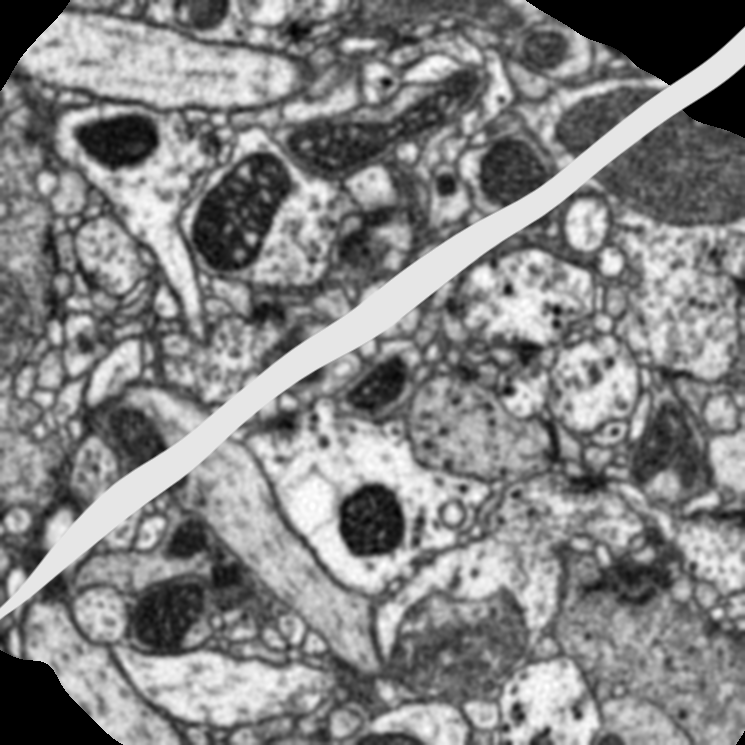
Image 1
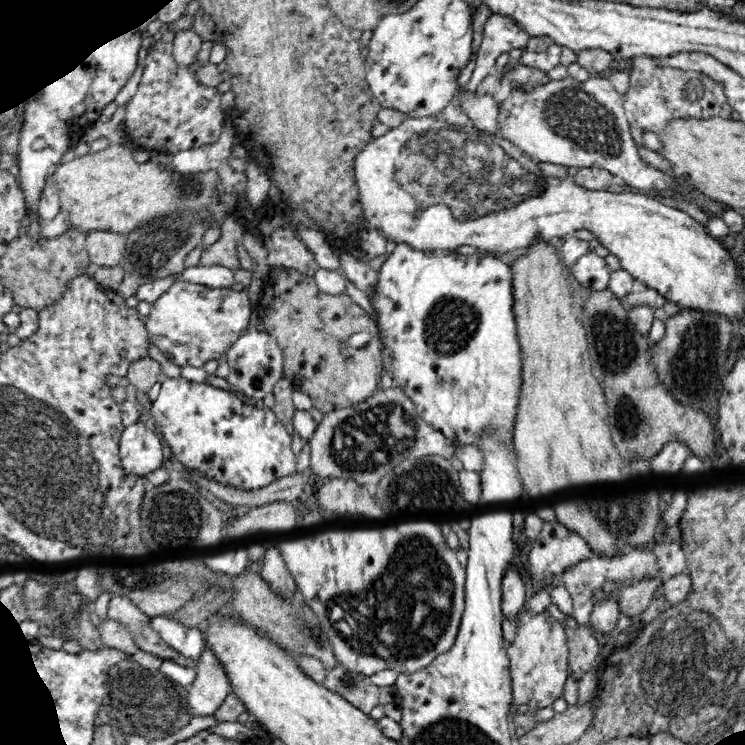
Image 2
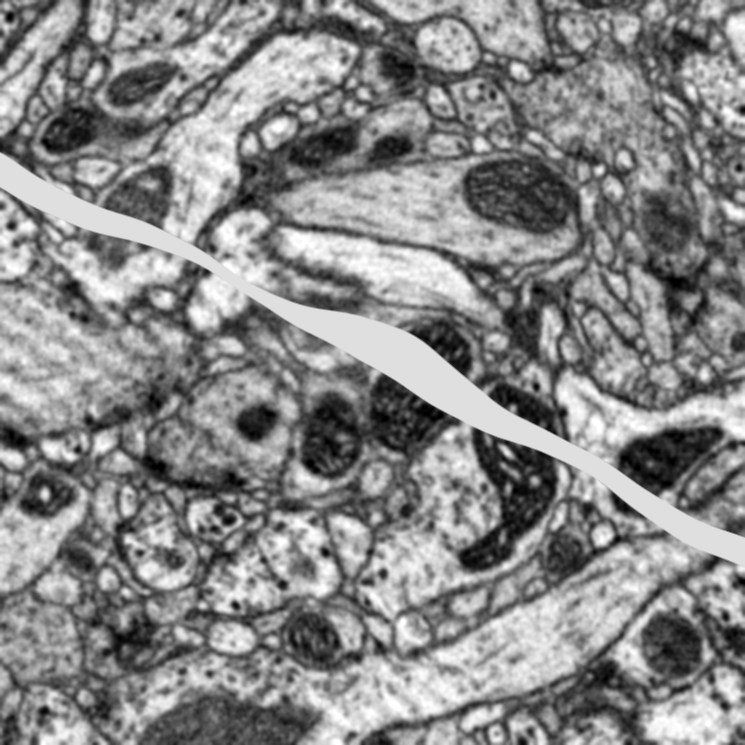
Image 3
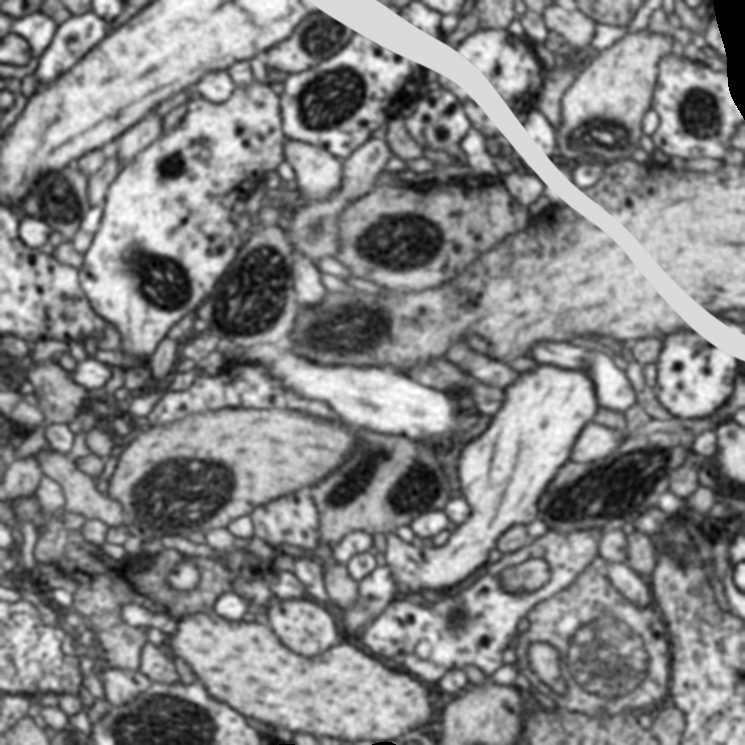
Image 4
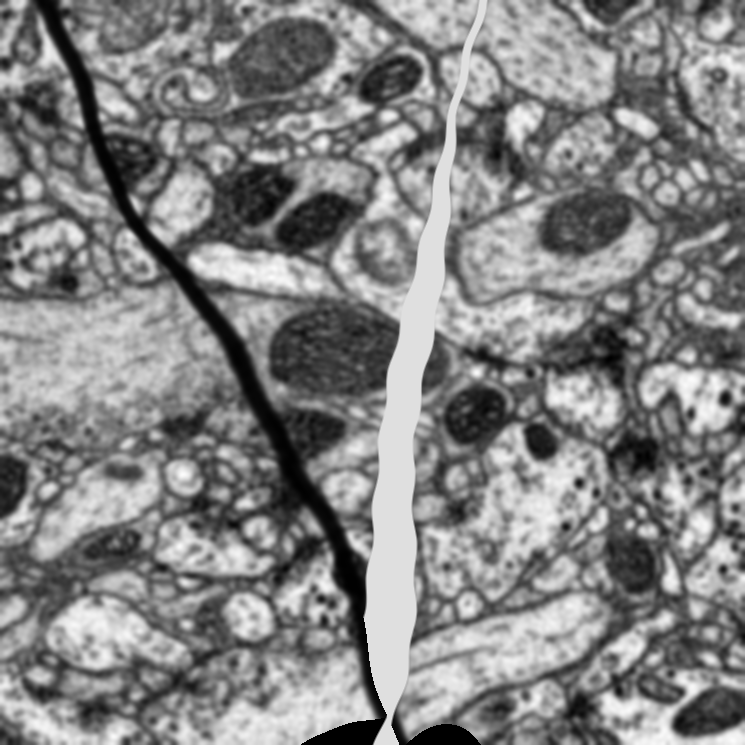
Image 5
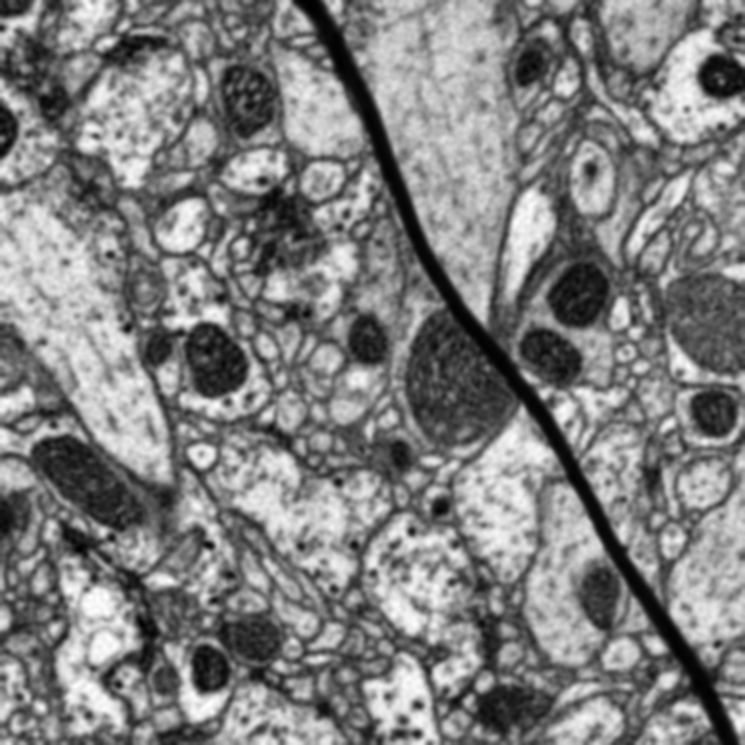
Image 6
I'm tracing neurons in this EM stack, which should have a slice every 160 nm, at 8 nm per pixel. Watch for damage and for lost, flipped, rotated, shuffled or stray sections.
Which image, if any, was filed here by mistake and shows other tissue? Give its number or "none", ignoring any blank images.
none

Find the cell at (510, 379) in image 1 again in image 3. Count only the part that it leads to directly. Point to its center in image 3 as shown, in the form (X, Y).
(209, 519)

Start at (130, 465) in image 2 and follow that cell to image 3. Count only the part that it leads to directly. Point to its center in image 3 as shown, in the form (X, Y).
(235, 638)

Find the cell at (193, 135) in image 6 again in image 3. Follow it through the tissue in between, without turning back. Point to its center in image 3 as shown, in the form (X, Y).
(63, 589)

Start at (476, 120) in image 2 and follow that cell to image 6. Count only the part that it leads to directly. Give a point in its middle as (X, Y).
(591, 180)

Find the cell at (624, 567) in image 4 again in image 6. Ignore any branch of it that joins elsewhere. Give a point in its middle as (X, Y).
(653, 216)

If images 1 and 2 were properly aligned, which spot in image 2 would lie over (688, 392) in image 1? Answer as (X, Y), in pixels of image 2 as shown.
(118, 278)

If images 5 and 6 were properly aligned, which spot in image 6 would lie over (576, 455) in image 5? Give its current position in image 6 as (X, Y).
(359, 570)

